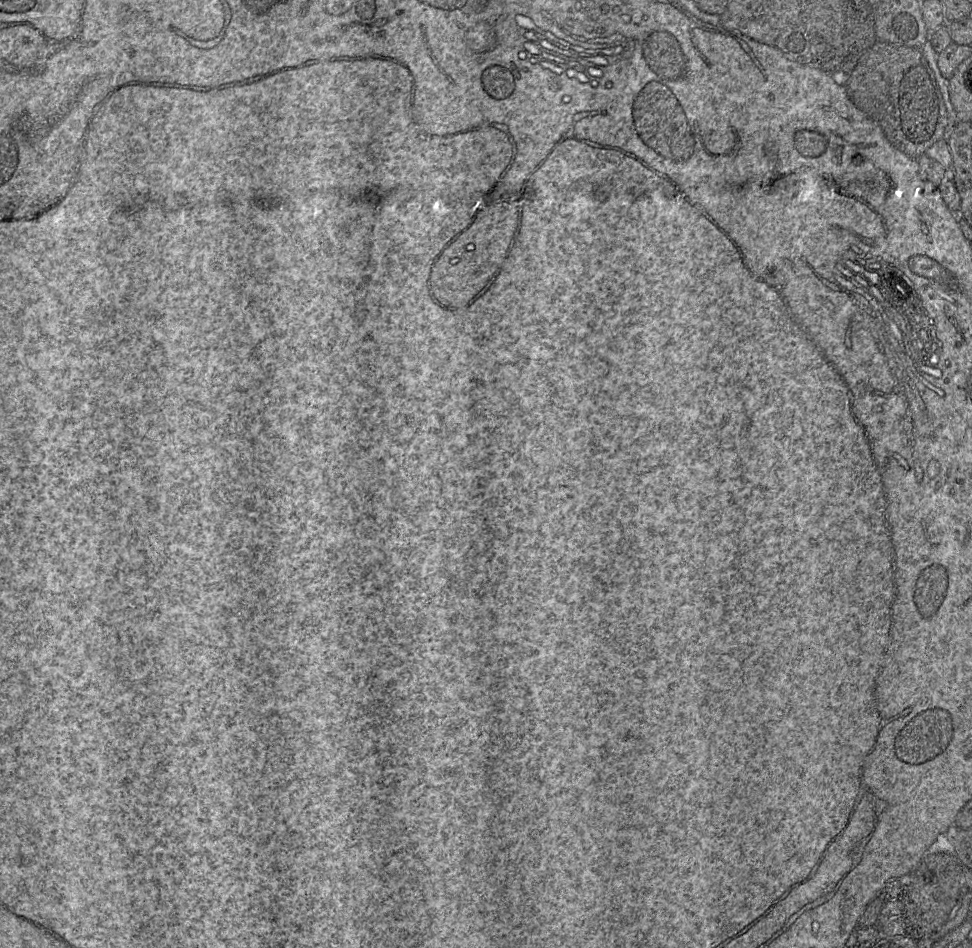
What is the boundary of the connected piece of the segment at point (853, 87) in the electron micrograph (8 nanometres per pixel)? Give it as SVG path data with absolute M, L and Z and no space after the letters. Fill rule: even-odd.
M877 41L862 53L845 85L852 102L882 128L889 142L912 158L918 158L937 141L946 138L946 106L934 72L920 48Z

